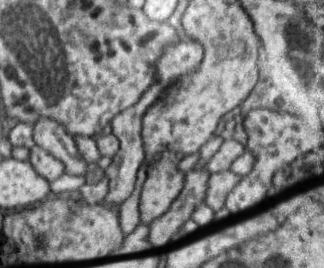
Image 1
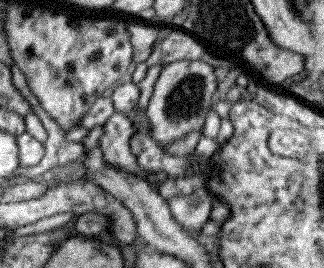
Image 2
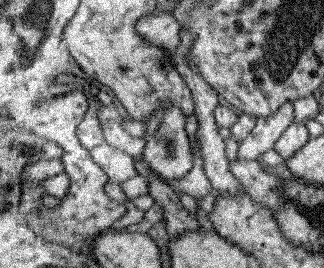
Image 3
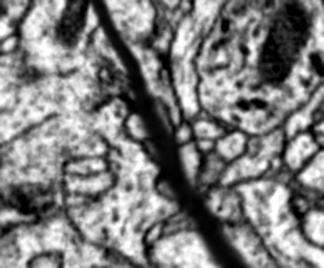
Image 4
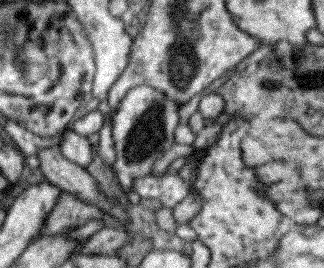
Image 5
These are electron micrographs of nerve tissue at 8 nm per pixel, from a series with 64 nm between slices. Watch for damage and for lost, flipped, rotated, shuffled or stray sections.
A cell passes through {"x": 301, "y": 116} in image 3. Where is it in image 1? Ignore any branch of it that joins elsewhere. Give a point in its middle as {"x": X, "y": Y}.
{"x": 21, "y": 135}

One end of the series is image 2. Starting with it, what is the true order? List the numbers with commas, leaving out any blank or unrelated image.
2, 5, 4, 3, 1

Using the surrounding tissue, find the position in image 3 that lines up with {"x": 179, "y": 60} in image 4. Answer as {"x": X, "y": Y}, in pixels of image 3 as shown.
{"x": 183, "y": 46}

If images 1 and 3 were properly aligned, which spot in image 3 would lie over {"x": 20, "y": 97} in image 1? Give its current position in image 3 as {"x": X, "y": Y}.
{"x": 312, "y": 75}

